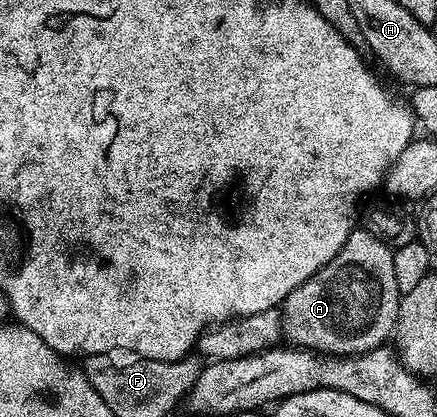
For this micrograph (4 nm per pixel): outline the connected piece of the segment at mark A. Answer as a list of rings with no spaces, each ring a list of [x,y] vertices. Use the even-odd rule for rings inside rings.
[[[362,227],[352,229],[349,239],[345,239],[345,247],[341,247],[341,251],[337,251],[337,255],[329,259],[329,263],[322,265],[313,276],[305,279],[305,283],[301,283],[283,300],[283,337],[296,347],[313,349],[317,353],[336,357],[352,357],[355,353],[386,346],[395,331],[401,296],[393,259],[392,246],[377,239],[377,235],[369,235],[369,231]]]

